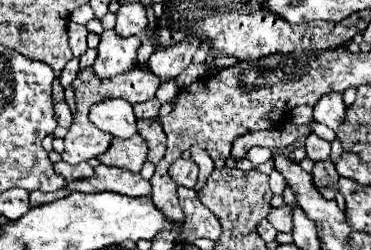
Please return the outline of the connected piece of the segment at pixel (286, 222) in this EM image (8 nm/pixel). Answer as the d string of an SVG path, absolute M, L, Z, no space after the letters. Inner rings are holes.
M288 205L272 209L268 215L268 221L276 227L276 231L290 231L292 229L292 209Z

